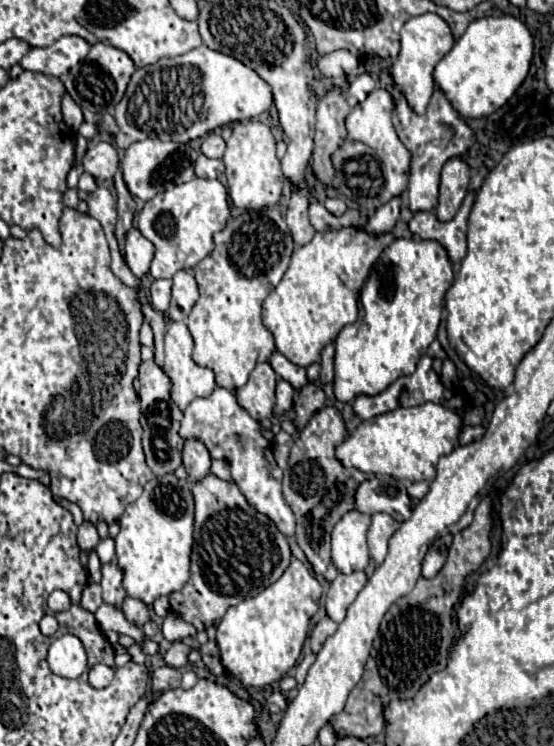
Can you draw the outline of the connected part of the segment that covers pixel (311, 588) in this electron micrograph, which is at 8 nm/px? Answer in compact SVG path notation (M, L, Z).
M292 558L292 564L288 566L288 570L282 574L280 580L276 580L272 586L268 586L264 592L260 592L254 598L248 598L232 608L228 608L228 612L224 614L224 618L218 624L218 634L216 634L216 642L220 648L220 658L222 658L222 666L234 676L238 678L246 688L254 686L254 688L262 688L268 686L272 682L282 680L296 664L300 652L302 652L302 644L308 636L308 626L310 626L310 612L318 610L318 602L322 596L322 586L320 582L308 572L308 568Z

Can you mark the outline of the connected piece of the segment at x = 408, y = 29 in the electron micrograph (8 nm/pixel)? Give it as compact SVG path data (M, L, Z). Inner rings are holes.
M422 14L422 16L410 18L404 24L400 36L402 36L402 40L400 40L402 48L400 48L398 60L390 68L390 74L396 82L396 86L400 88L400 92L406 96L410 108L414 112L422 114L434 92L432 68L436 68L436 64L440 62L440 56L444 56L444 52L448 52L448 48L452 48L454 36L452 36L452 30L448 28L448 24L436 14Z

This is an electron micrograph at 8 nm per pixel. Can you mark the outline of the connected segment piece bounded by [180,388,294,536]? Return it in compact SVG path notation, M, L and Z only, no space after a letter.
M216 388L208 398L196 398L184 410L180 436L200 438L212 458L226 458L230 462L232 480L238 484L246 500L262 514L266 514L282 534L294 534L294 514L282 496L282 470L278 468L270 442L260 434L260 424L238 406L236 396L224 388Z

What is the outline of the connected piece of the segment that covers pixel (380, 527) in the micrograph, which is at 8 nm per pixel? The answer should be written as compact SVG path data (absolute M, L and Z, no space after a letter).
M380 512L380 514L372 516L372 524L368 528L368 548L370 548L370 556L374 558L376 564L384 562L384 558L388 554L388 540L396 532L398 526L400 526L400 522L396 522L388 514Z

